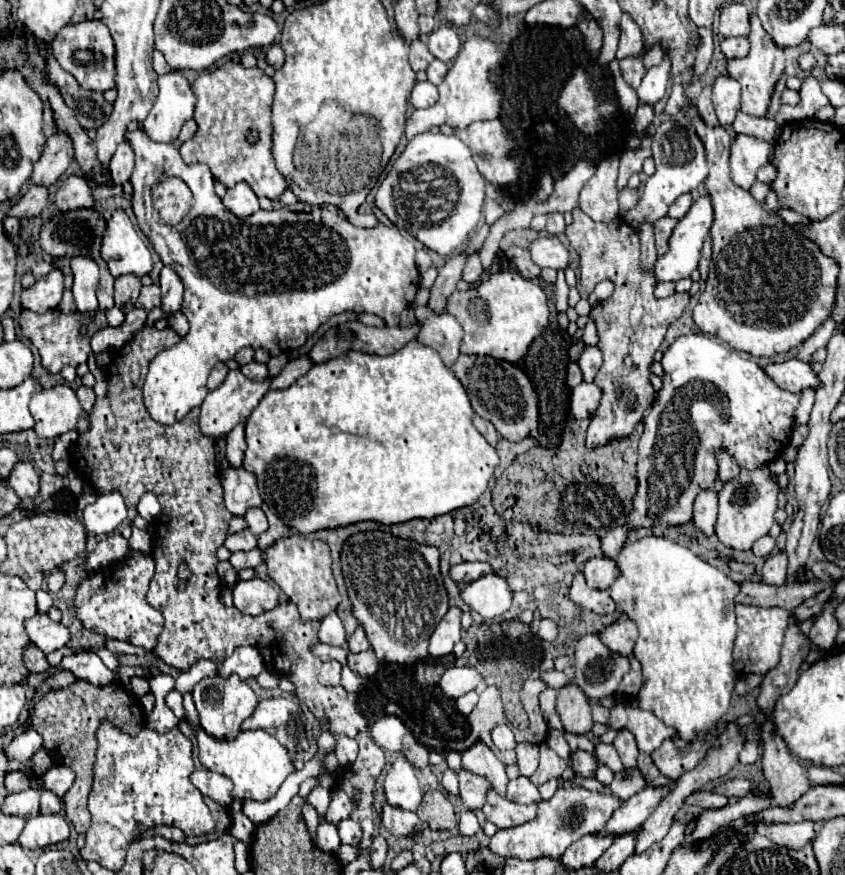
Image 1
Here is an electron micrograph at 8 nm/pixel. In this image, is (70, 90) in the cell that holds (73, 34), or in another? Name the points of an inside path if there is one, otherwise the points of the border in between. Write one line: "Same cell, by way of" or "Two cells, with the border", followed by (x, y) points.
Two cells, with the border (50, 45), (52, 55), (57, 59), (61, 68), (72, 74), (81, 88), (103, 93)

